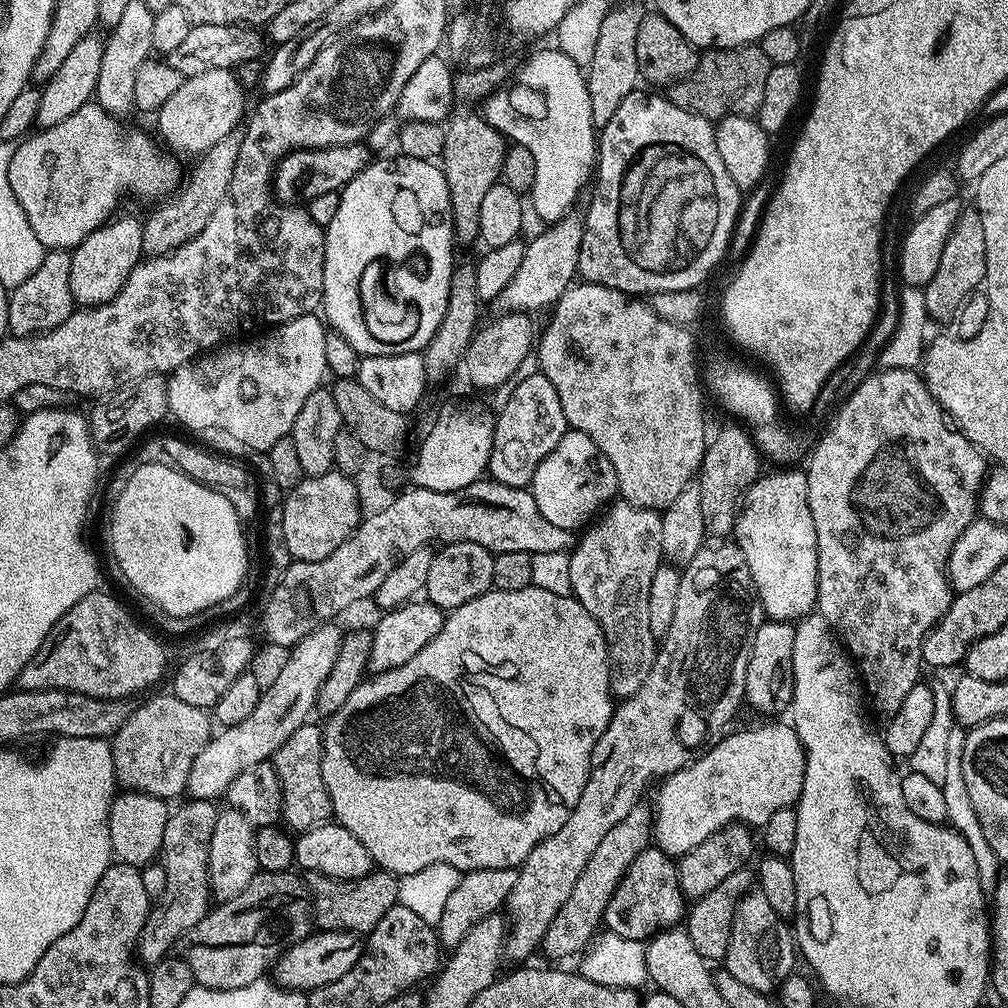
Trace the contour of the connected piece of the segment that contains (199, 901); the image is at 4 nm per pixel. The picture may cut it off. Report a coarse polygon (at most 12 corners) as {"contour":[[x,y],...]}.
{"contour":[[217,805],[169,811],[159,863],[164,909],[136,940],[151,966],[210,910],[208,847]]}

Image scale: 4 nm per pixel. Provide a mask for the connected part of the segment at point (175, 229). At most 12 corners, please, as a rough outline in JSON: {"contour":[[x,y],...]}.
{"contour":[[244,128],[195,161],[143,221],[144,256],[169,256],[226,198]]}

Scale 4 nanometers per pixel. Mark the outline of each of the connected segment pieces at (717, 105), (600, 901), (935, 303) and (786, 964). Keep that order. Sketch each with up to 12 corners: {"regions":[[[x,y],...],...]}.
{"regions":[[[756,44],[708,50],[666,99],[713,122],[755,117],[772,66]],[[641,802],[609,830],[554,914],[542,952],[591,945],[630,862],[649,847]],[[961,211],[924,285],[933,321],[948,320],[984,283],[986,234]],[[766,894],[743,896],[723,967],[772,994],[793,975],[789,921]]]}

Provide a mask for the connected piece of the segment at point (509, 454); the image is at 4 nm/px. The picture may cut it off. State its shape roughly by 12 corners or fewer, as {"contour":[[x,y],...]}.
{"contour":[[543,374],[515,381],[486,472],[528,488],[569,431]]}

